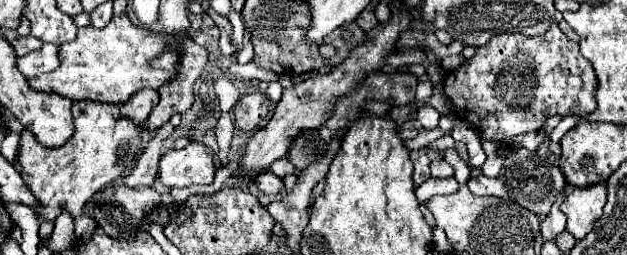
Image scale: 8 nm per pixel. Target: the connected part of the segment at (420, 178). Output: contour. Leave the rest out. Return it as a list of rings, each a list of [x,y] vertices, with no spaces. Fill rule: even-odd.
[[[423,147],[419,151],[411,151],[411,161],[415,165],[415,171],[413,171],[413,183],[415,187],[419,187],[423,181],[427,181],[429,177],[429,165],[437,159],[443,159],[443,155],[435,149],[429,149],[429,147]]]

